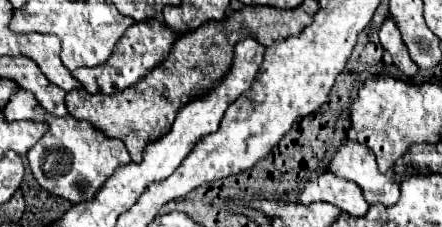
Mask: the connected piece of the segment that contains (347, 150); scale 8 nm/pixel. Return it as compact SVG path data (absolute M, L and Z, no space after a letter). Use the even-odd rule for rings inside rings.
M343 142L333 156L329 170L335 176L347 178L363 188L365 200L369 204L391 206L401 196L401 184L395 180L395 170L381 174L377 168L375 154L357 142Z

